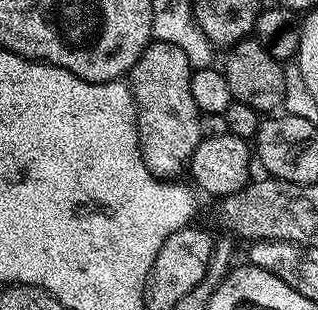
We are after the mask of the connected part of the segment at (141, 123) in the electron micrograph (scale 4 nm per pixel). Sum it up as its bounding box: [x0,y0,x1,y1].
[130,42,202,181]

